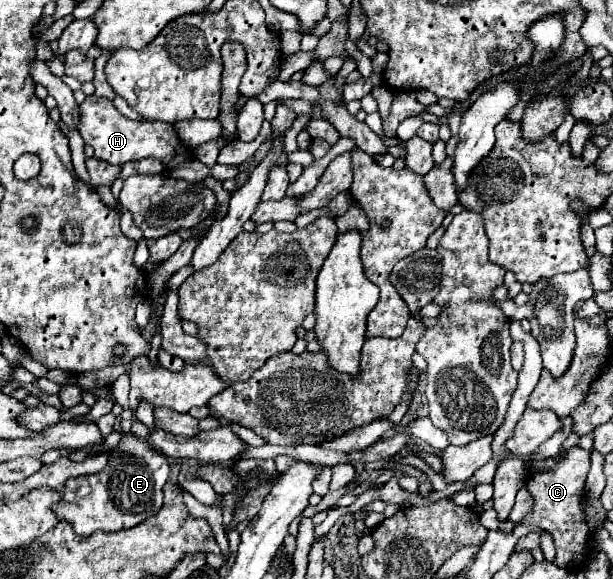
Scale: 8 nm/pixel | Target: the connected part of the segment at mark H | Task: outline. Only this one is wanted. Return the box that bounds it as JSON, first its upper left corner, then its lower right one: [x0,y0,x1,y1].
[79,96,189,168]

